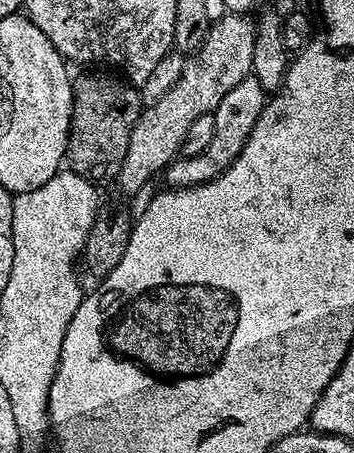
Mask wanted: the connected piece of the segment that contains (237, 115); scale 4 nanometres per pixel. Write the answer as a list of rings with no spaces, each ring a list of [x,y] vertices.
[[[254,77],[240,80],[220,104],[214,109],[214,128],[212,140],[208,148],[200,152],[200,156],[182,158],[180,164],[171,164],[164,171],[165,185],[170,188],[181,188],[183,186],[199,186],[202,182],[211,182],[216,176],[220,176],[240,156],[248,136],[252,136],[252,128],[256,128],[256,120],[260,120],[260,112],[266,107],[268,92],[260,84],[260,80]]]

